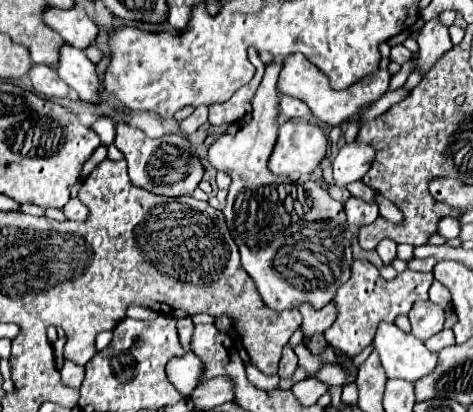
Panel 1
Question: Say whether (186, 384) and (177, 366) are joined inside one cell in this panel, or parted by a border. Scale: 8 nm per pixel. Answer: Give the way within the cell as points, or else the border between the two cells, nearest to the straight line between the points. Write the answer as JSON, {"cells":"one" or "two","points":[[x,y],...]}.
{"cells":"one","points":[[184,375]]}

